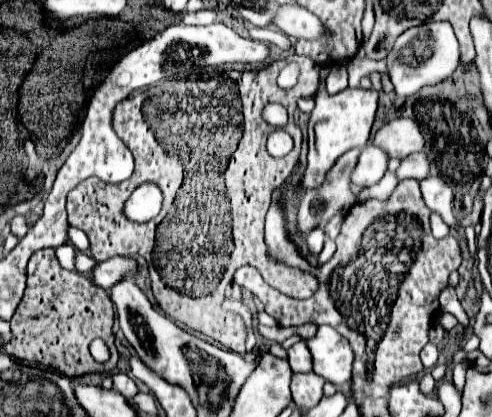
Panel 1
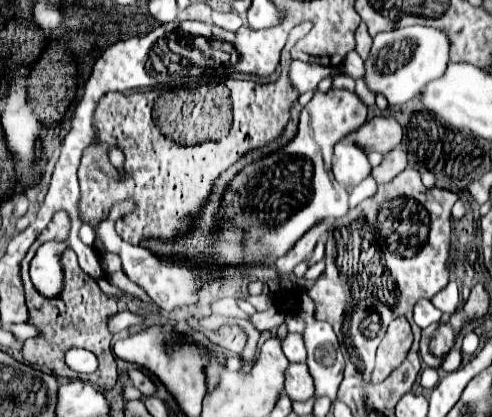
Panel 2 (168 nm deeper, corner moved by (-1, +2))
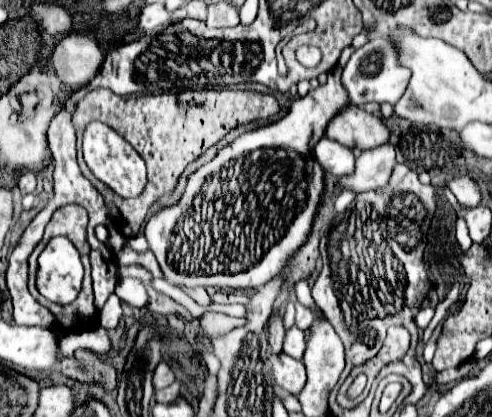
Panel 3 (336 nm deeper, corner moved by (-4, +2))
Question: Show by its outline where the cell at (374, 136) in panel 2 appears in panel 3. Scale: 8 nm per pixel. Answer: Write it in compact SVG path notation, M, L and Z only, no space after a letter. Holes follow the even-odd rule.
M348 104L328 122L324 136L338 140L348 148L368 150L388 142L390 130L384 126L382 118L364 112L354 104Z

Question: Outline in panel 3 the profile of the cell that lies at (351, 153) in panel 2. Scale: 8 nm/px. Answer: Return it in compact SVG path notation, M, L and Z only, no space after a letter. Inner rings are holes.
M324 138L314 146L312 152L324 172L330 172L334 176L342 176L344 172L352 172L354 154L350 152L350 148L342 146L340 142Z

